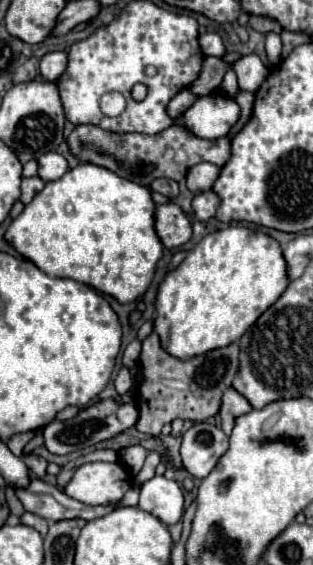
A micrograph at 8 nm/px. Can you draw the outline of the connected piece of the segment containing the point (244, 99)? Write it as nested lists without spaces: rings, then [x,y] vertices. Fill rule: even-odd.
[[[238,91],[238,95],[234,95],[234,101],[240,105],[242,115],[240,115],[238,123],[232,127],[232,131],[228,133],[228,137],[234,137],[234,135],[244,127],[244,123],[250,119],[252,107],[254,107],[254,95],[252,95],[252,93],[246,93],[246,91]]]

